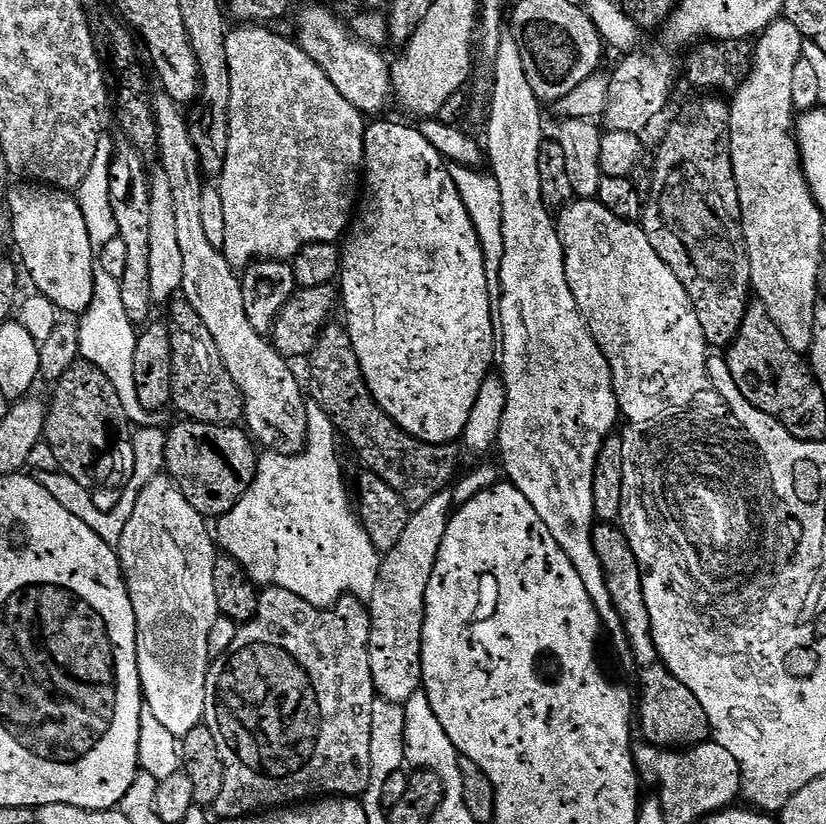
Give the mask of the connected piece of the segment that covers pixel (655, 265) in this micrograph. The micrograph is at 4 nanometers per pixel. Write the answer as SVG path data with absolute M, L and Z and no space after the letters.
M576 198L569 201L563 208L559 209L555 221L556 233L562 242L562 250L564 251L566 282L574 294L574 302L578 302L578 310L584 315L584 321L588 323L588 329L594 338L594 342L598 342L598 346L610 366L612 385L614 386L616 401L620 407L621 417L624 420L649 420L652 416L656 416L656 414L660 414L660 412L664 412L668 408L686 404L690 400L692 392L704 392L704 390L708 390L712 384L712 380L708 377L710 345L708 345L706 338L702 334L702 322L698 322L698 314L694 310L694 306L690 302L690 298L686 294L682 282L678 282L674 270L670 270L670 266L666 266L666 262L662 262L662 258L658 258L654 246L650 246L650 238L646 238L643 227L631 220L616 217L610 210L606 210L606 206L602 206L597 199L581 200Z

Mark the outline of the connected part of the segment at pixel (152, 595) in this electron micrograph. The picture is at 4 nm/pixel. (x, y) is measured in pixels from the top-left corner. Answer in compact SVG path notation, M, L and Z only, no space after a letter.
M167 475L156 476L138 494L138 502L134 502L134 514L126 522L126 530L122 530L122 538L118 545L118 555L120 557L120 569L124 572L124 581L130 594L130 606L134 606L134 618L136 619L136 653L138 654L138 670L140 671L140 688L144 691L144 702L177 738L182 738L190 734L190 730L197 728L204 719L204 707L206 706L206 678L210 667L210 657L208 655L208 643L210 642L210 630L214 627L214 622L221 616L218 606L218 594L214 590L214 562L218 555L218 544L210 531L209 521L190 502L186 502L186 494Z

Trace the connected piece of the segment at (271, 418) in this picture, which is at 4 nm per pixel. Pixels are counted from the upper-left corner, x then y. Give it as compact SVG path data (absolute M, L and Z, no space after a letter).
M163 94L153 99L152 109L158 130L158 168L170 181L174 197L178 247L182 250L183 299L194 306L198 318L206 322L206 330L210 330L214 337L214 346L218 346L218 354L222 354L222 362L226 362L226 370L230 370L230 378L234 378L234 386L238 386L244 399L243 423L253 441L261 449L277 452L279 456L295 456L304 450L304 443L308 440L308 408L301 381L300 384L296 381L292 373L293 365L271 342L260 336L254 326L250 326L237 269L232 267L223 251L210 246L206 238L202 223L202 194L206 177L200 171L194 142L190 142L185 109Z

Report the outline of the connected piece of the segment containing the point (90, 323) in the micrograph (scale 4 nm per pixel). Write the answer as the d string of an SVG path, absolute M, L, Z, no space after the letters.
M103 274L93 278L93 300L78 320L80 330L80 355L88 363L98 366L110 382L114 382L114 390L118 390L118 398L122 398L122 410L129 421L132 420L140 428L155 428L158 424L157 413L148 412L138 402L138 390L134 390L134 346L138 335L137 325L130 322L126 309L122 306L122 290L120 282Z

